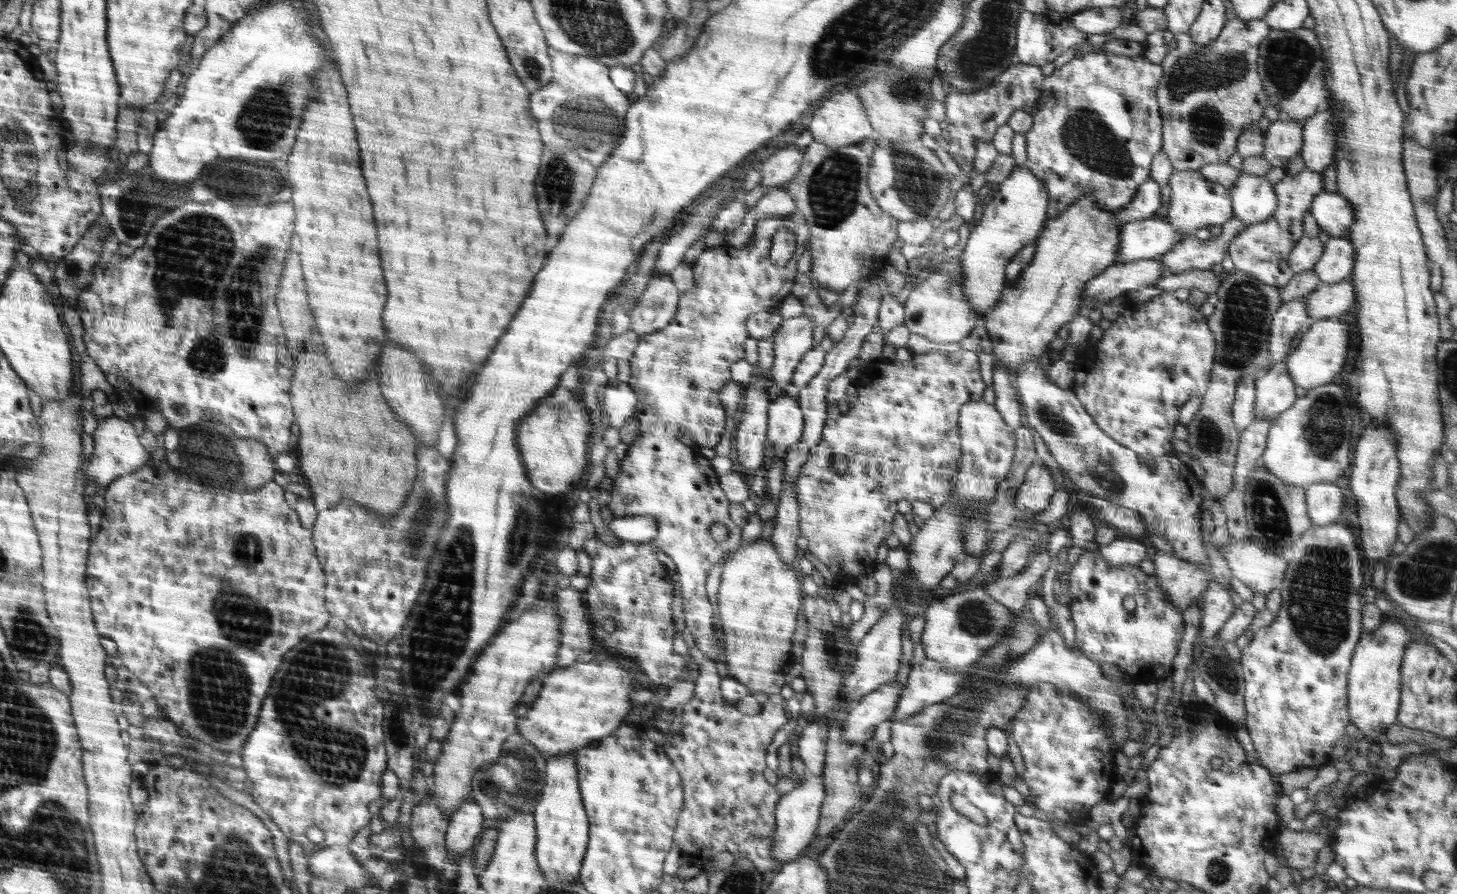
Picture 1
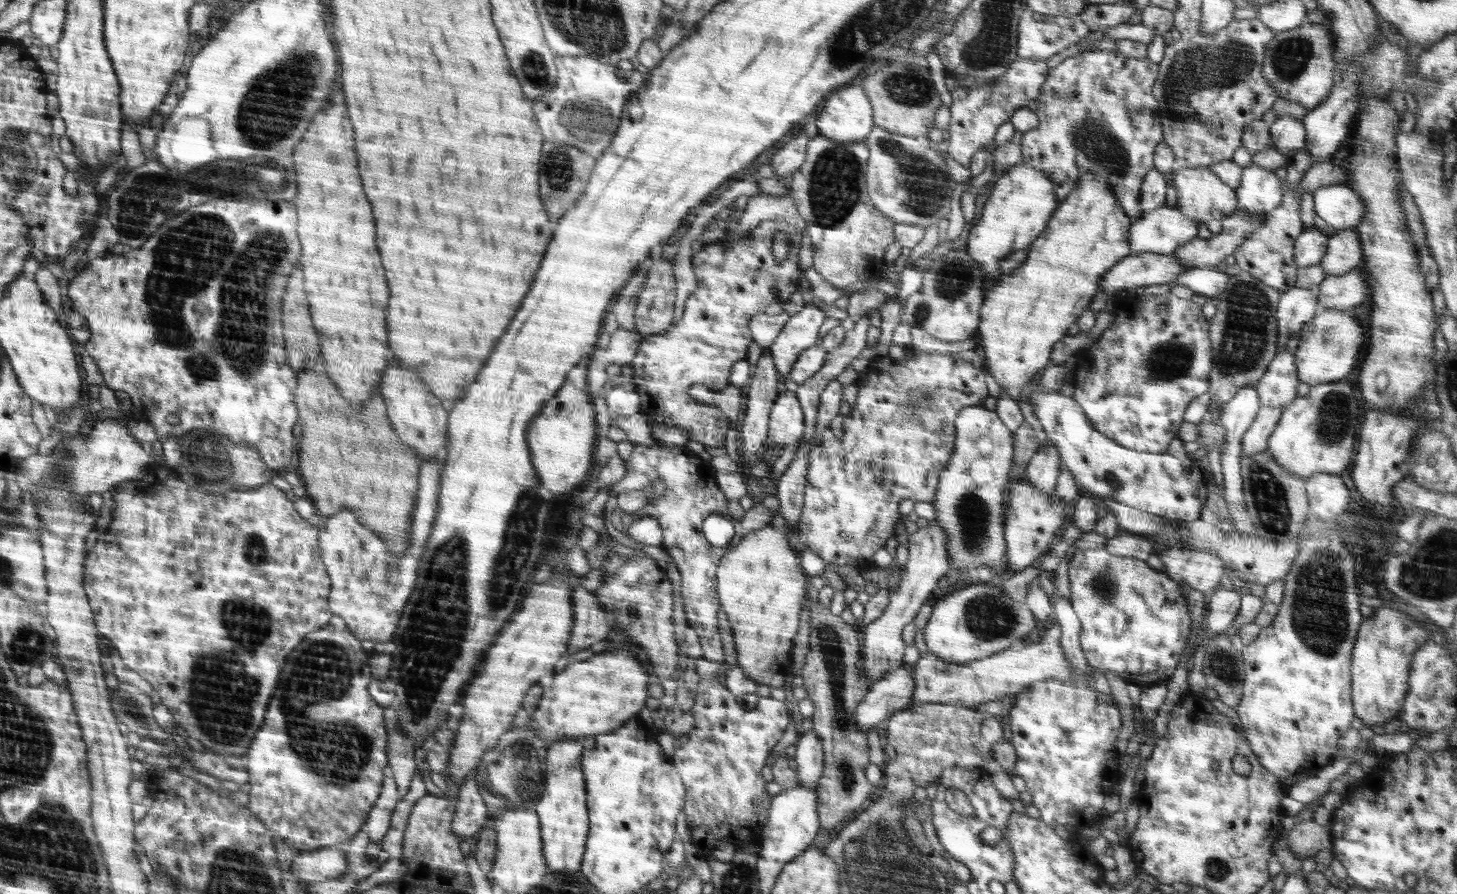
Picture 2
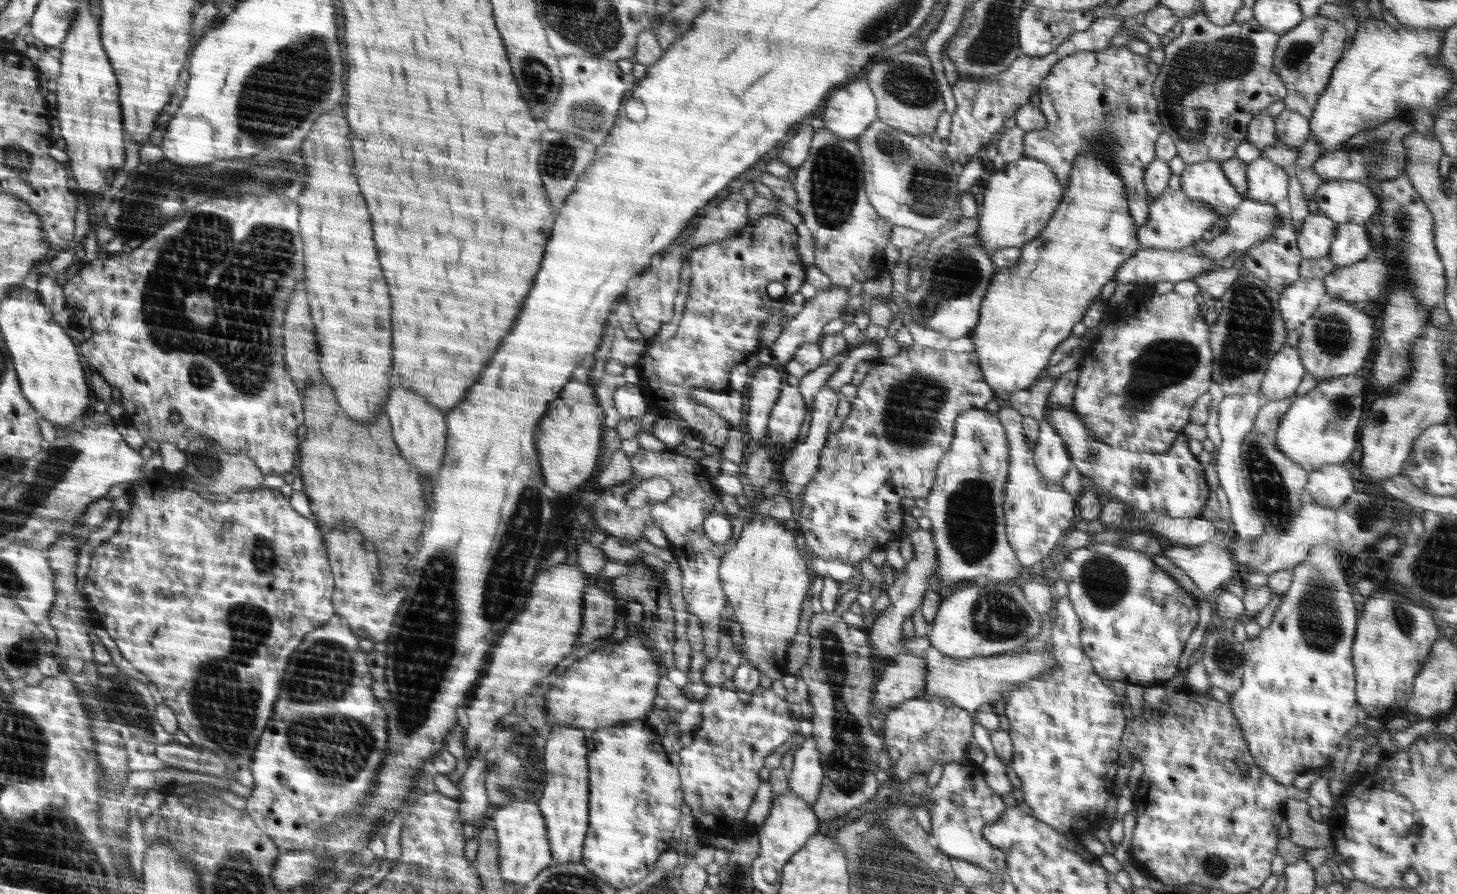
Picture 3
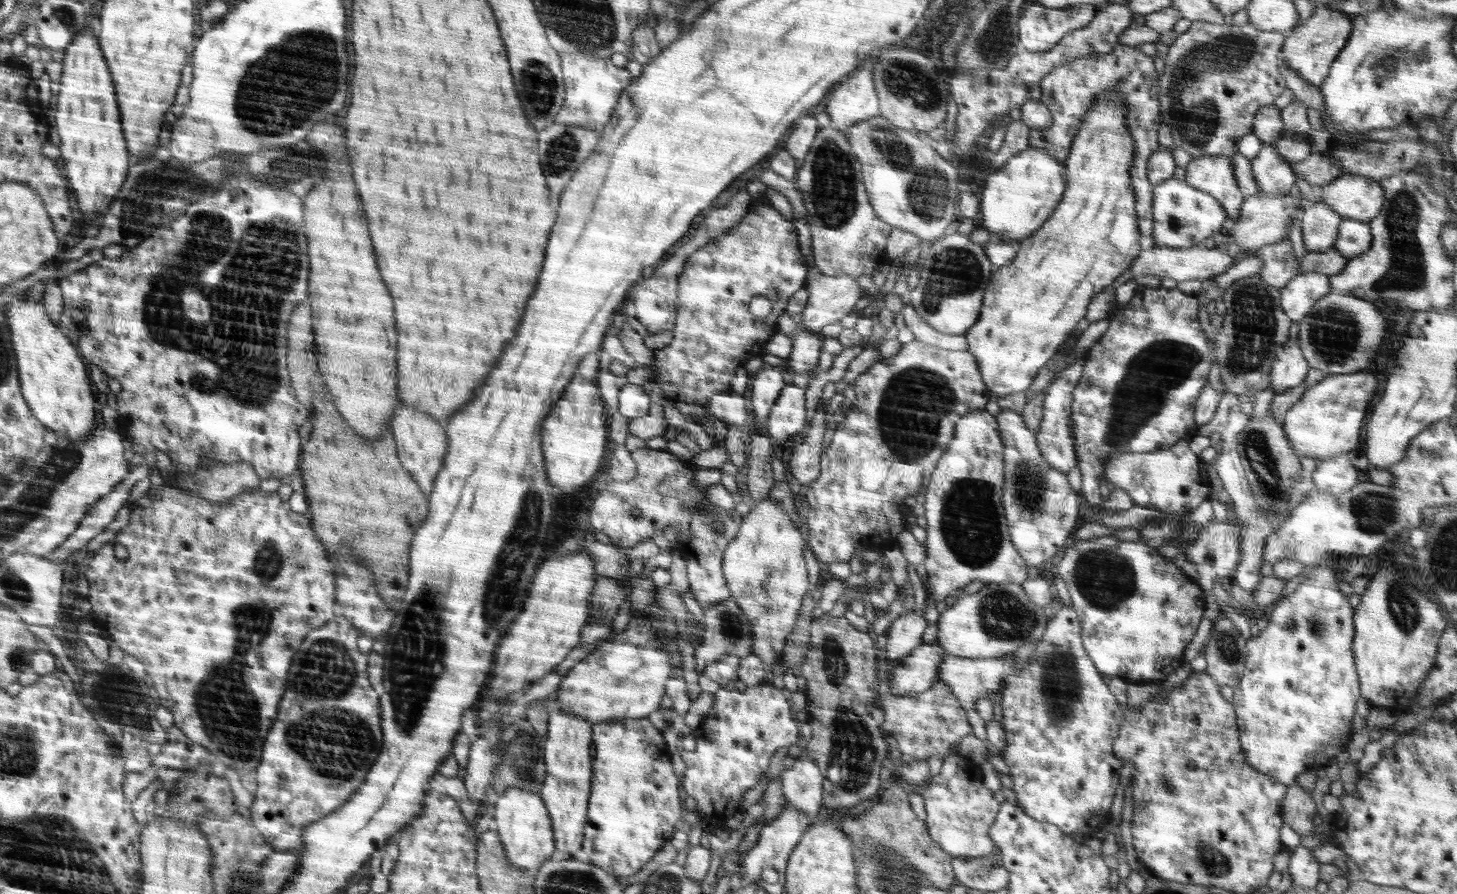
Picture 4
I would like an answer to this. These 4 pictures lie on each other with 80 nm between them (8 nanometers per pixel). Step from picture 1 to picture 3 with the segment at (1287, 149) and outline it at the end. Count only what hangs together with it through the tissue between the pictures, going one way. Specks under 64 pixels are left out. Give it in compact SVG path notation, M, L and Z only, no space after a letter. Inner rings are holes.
M1284 109L1275 122L1275 139L1282 144L1299 148L1311 134L1309 120L1294 110Z

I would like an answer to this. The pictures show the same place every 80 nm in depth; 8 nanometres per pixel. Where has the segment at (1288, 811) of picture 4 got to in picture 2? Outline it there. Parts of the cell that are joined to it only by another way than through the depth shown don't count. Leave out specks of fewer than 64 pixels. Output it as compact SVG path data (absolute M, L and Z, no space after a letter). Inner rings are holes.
M1314 822L1298 823L1286 836L1290 852L1300 861L1314 858L1319 850L1332 848L1333 844L1330 829Z

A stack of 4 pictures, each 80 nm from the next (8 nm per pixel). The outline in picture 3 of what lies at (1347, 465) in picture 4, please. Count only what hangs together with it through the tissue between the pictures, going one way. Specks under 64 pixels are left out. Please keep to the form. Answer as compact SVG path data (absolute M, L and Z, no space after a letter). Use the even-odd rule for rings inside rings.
M1325 464L1309 472L1305 490L1320 506L1338 508L1355 492L1354 479L1343 464Z

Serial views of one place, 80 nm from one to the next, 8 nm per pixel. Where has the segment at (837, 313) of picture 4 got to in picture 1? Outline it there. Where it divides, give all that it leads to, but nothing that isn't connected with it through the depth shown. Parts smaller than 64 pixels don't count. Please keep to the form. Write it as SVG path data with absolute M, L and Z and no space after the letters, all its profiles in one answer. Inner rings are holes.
M802 315L784 320L780 330L774 334L774 360L769 368L771 385L785 389L793 383L793 375L801 365L802 358L816 346L813 340L810 317Z

